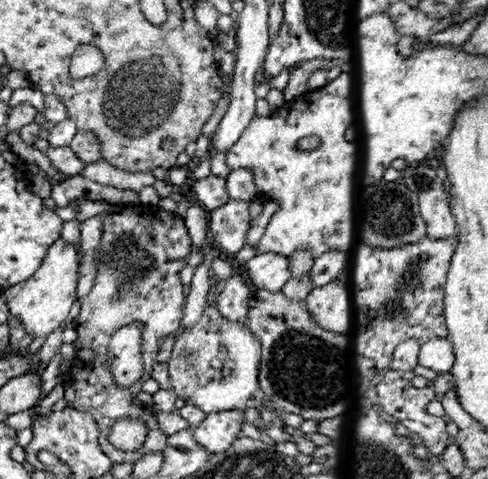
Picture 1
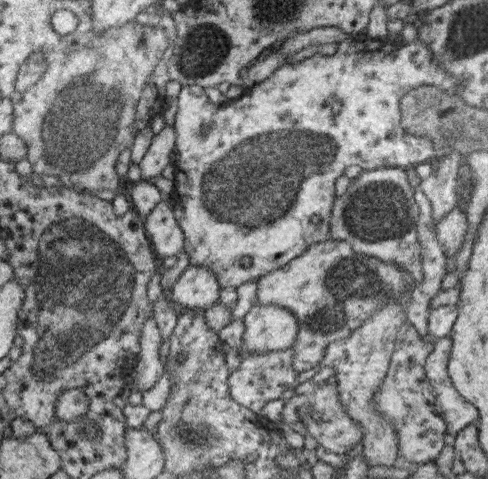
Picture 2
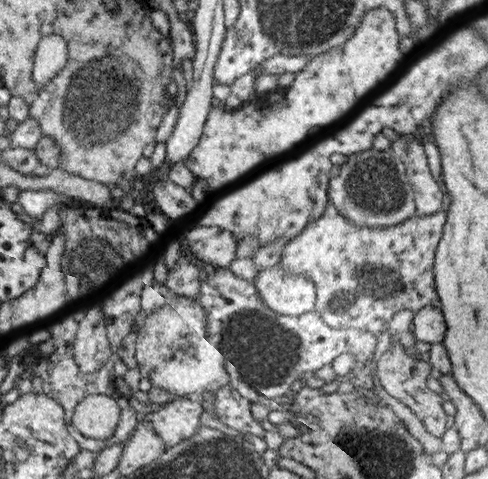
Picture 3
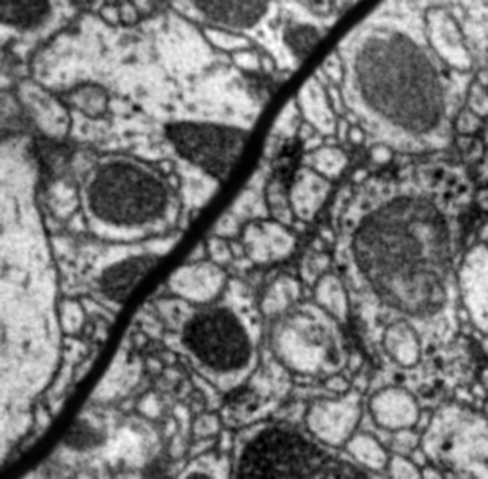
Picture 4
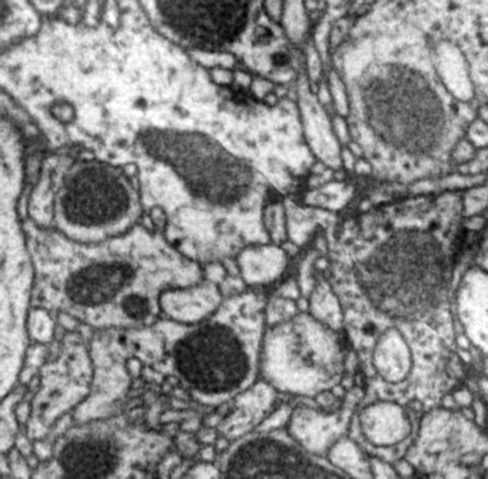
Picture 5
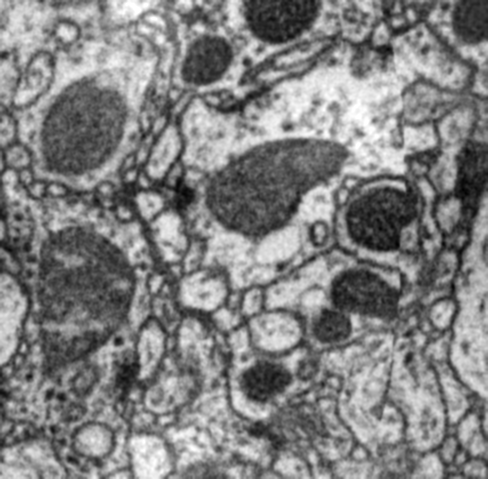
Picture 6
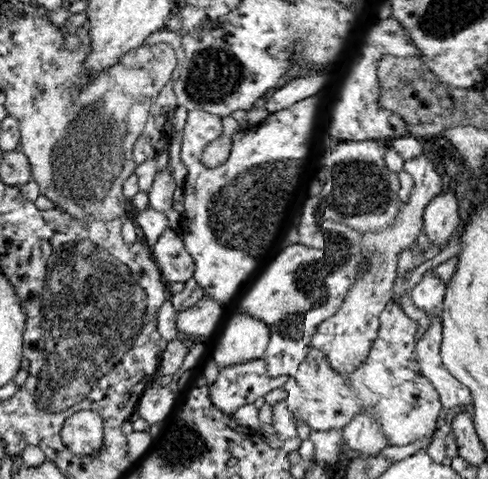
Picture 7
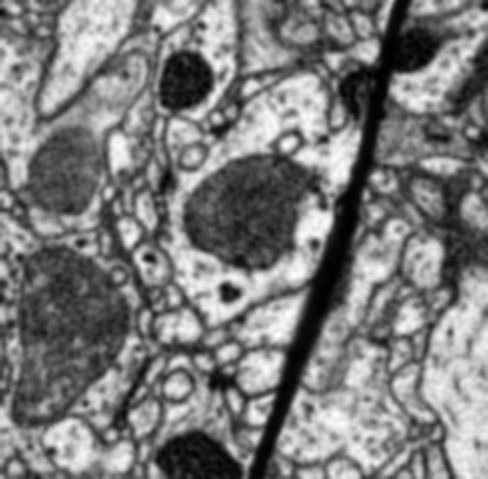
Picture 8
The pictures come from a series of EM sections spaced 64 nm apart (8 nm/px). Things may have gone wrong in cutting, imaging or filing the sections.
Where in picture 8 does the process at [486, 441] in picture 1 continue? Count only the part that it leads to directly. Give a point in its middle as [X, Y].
[436, 475]

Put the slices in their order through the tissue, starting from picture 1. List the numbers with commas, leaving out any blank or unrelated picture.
1, 3, 5, 4, 6, 2, 7, 8

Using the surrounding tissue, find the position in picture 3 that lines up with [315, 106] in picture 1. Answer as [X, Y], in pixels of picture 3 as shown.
[275, 108]

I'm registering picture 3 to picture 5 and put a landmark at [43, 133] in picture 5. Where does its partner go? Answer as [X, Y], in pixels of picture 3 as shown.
[425, 124]

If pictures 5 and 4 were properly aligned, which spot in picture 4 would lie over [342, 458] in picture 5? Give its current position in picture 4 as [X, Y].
[351, 443]

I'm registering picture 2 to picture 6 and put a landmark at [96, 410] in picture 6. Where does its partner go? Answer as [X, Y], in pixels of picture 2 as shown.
[96, 400]

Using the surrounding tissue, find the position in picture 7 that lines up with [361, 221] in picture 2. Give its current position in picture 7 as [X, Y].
[343, 195]

